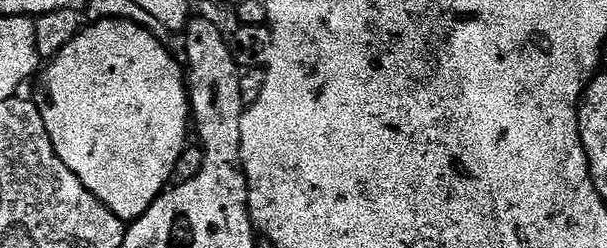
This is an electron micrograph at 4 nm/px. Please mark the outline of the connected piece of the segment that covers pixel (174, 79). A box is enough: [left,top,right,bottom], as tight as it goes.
[36,18,192,223]

